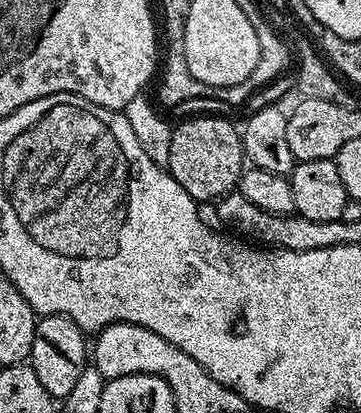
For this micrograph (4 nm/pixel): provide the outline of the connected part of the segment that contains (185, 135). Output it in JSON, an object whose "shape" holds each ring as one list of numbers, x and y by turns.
{"shape":[[198,115,196,118,182,118,173,127,167,170,198,204,205,205,208,199,216,201,221,196,230,194,240,184,241,173,247,166,245,151,241,147,240,130,236,126,233,128,228,122,228,118,219,115]]}

